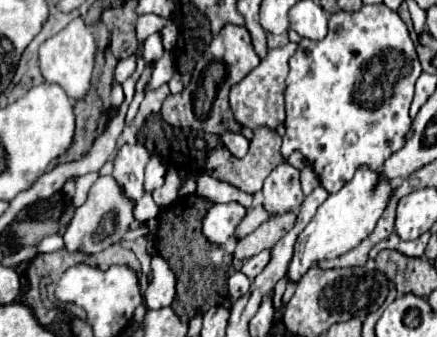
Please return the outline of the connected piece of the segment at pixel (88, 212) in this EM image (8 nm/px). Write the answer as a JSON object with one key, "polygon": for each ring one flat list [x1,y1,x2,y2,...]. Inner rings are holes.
{"polygon":[[109,175,109,177,99,177,89,193,87,193,87,201,75,209,75,215,63,235,65,239,65,249,67,251,83,251,87,255,93,255,93,253,99,253,103,247,107,245,115,245,115,243,121,243,125,233,129,231,129,225,135,221,133,217,133,203,129,203,129,199,125,199,125,191,121,191,121,185],[103,217,117,217,113,219,113,229,107,229,103,233,99,233,99,227,101,227,101,221],[119,225,119,239,117,235,113,235,115,227]]}

